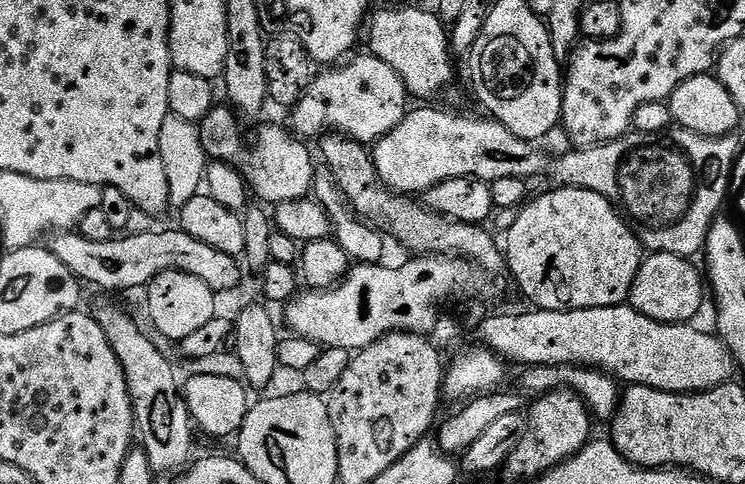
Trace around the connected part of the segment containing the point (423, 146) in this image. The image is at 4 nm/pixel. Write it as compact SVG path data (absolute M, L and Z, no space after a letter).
M432 106L416 107L390 134L377 140L370 152L378 178L393 193L423 194L438 186L438 182L467 176L489 182L511 176L533 178L548 168L549 157L535 143L510 134L496 120L475 120L472 116L428 108Z

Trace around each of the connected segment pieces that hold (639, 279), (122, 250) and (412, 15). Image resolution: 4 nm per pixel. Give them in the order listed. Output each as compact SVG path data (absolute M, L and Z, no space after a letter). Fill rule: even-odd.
M665 252L651 253L641 263L638 274L634 278L630 306L646 318L654 318L663 324L686 324L695 321L700 307L704 304L706 284L702 272L692 265L691 259ZM701 280L701 281L700 281Z
M69 230L55 233L47 241L46 247L77 280L85 285L93 284L96 288L104 288L100 290L108 294L128 292L131 288L147 289L152 280L158 278L158 274L167 272L190 274L198 278L198 282L206 282L206 286L210 286L217 294L228 292L240 284L241 261L230 254L222 254L222 250L214 250L214 246L206 246L206 242L190 238L190 234L173 230L136 232L133 236L130 235L121 235L121 240L113 238L106 242L90 242L87 238L82 238L79 231Z
M380 8L375 12L376 9L371 13L366 24L367 51L382 62L386 62L386 66L390 66L390 70L394 70L398 78L402 78L409 97L416 99L417 96L420 99L417 101L428 102L431 101L428 100L431 96L446 91L452 84L454 53L450 43L450 32L445 21L441 20L435 11L427 12L424 8Z

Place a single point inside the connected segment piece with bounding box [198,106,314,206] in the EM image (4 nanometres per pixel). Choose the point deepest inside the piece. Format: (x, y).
(277, 167)

